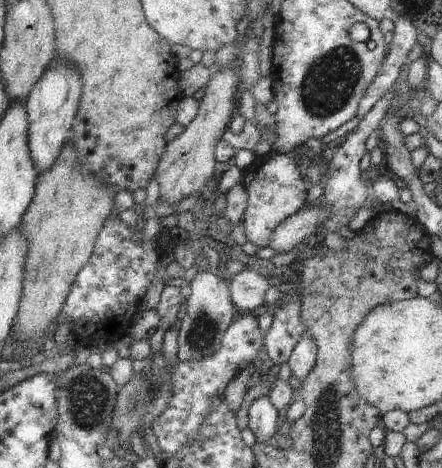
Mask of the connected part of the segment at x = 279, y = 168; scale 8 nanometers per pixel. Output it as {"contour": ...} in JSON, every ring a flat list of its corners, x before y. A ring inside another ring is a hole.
{"contour":[[270,150,257,155,256,162,244,170,242,184,249,194,248,210,245,212,243,226,246,240,258,248,270,248,272,234,308,204,308,192,304,184,305,165,298,165,292,156]]}

